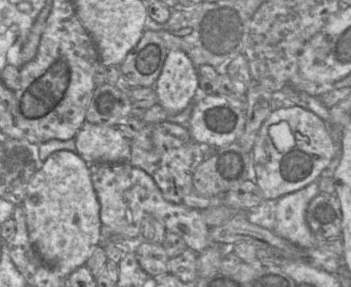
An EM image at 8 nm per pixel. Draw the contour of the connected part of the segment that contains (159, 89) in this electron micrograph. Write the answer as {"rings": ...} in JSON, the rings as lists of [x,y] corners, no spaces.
{"rings":[[[181,50],[169,51],[161,74],[152,87],[158,96],[158,104],[169,114],[185,109],[199,87],[197,68]]]}

